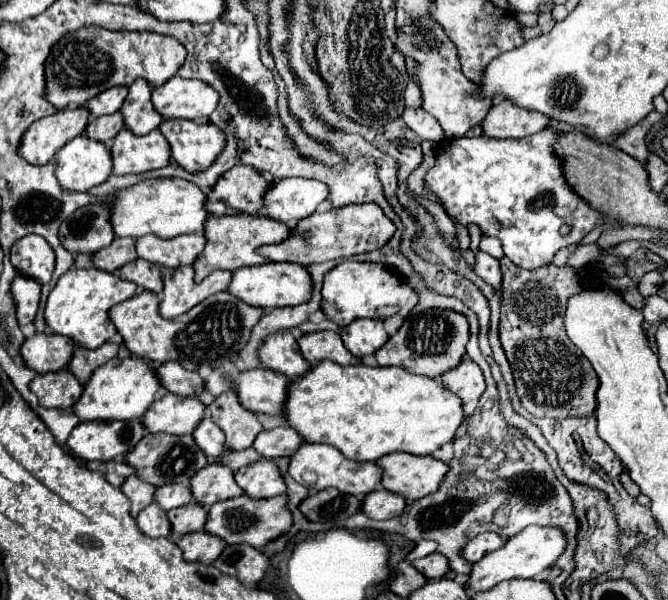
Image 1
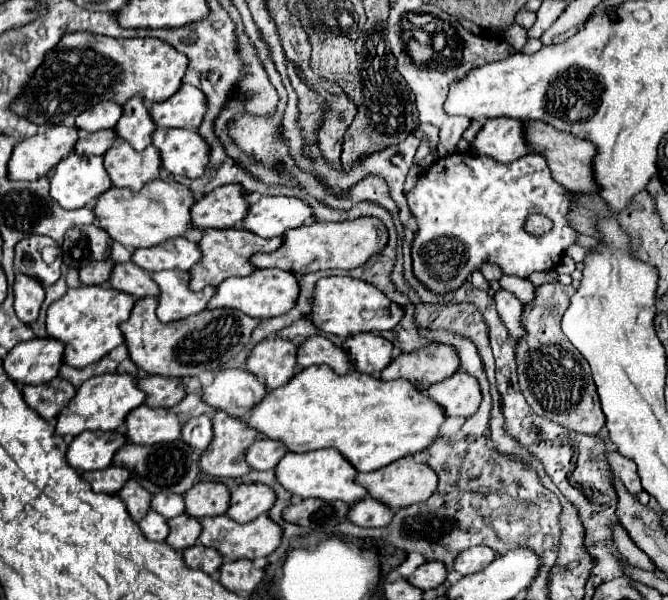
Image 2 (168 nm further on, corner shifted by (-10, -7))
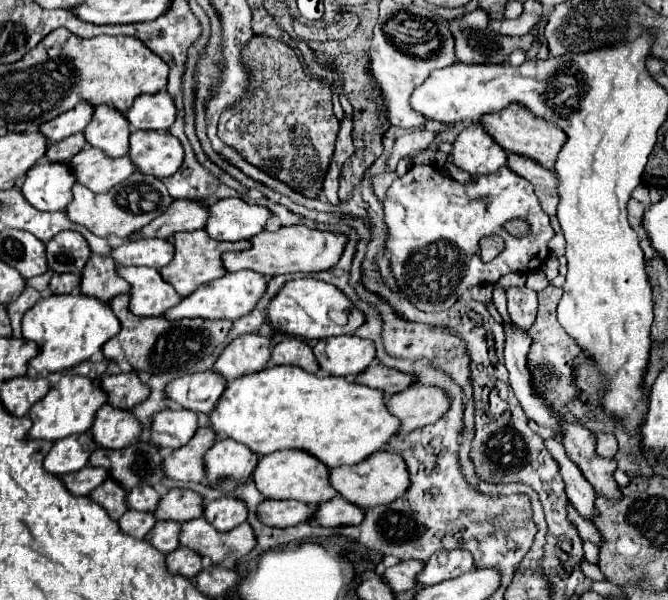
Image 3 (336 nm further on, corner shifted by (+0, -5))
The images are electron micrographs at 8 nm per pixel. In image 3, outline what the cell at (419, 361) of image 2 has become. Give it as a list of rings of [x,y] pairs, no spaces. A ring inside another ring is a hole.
[[[373,362],[369,368],[365,368],[355,378],[355,382],[369,386],[369,388],[375,388],[375,390],[381,390],[385,394],[385,398],[389,398],[389,396],[409,388],[411,378],[413,378],[411,374],[403,374],[403,372],[397,372],[397,370],[391,370],[387,366]]]

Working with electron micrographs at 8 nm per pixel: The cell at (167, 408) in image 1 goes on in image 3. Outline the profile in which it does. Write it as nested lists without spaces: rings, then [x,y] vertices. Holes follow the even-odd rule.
[[[105,404],[101,410],[97,410],[89,432],[97,446],[107,450],[121,450],[135,442],[141,432],[141,424],[129,410],[117,410]]]

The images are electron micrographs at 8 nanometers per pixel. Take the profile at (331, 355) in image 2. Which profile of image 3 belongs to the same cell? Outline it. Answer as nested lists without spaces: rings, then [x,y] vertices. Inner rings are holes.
[[[287,336],[279,344],[275,344],[275,348],[271,350],[269,364],[291,364],[291,366],[303,368],[305,372],[319,370],[319,364],[313,356],[311,346],[295,336]]]

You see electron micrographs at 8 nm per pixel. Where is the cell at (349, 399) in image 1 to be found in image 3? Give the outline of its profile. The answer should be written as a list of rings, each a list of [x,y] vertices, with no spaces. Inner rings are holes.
[[[269,366],[265,370],[245,374],[227,382],[217,406],[209,414],[209,428],[217,434],[225,434],[245,446],[257,456],[265,456],[277,450],[303,450],[313,454],[325,466],[335,468],[343,464],[357,464],[377,452],[391,436],[397,434],[399,420],[385,410],[381,390],[373,390],[337,376],[315,376],[297,366]]]

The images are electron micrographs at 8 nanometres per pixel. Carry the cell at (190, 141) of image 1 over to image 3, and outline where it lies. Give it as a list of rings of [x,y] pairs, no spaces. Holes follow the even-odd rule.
[[[137,130],[129,138],[129,158],[141,174],[167,178],[183,162],[183,146],[169,132]]]

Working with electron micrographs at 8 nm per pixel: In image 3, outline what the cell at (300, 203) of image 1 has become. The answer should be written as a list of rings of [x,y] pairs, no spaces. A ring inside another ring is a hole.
[[[223,198],[223,200],[217,200],[215,204],[209,206],[209,218],[205,222],[205,232],[213,240],[225,240],[225,242],[249,240],[249,238],[253,238],[255,234],[259,234],[265,228],[265,222],[269,218],[273,218],[273,214],[263,206],[247,204],[241,198]]]

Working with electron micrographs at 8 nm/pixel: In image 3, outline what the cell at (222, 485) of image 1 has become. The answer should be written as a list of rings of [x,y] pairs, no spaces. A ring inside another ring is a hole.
[[[173,488],[169,490],[161,500],[153,516],[157,520],[175,520],[175,522],[185,522],[191,520],[191,516],[201,518],[203,516],[203,506],[201,506],[201,496],[189,488]]]

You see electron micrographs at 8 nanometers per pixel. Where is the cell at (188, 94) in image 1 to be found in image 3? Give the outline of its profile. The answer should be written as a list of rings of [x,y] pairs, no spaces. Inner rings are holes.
[[[167,90],[153,96],[137,96],[125,114],[131,130],[159,130],[165,132],[175,122],[175,104]]]

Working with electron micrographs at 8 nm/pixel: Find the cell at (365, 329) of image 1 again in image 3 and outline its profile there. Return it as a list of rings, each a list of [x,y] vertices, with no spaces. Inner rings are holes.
[[[353,334],[331,336],[319,340],[313,354],[325,374],[331,376],[357,376],[375,360],[375,344]]]

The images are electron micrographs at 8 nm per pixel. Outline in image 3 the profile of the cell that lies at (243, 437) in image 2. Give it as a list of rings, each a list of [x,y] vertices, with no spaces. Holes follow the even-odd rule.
[[[199,428],[197,434],[181,448],[171,452],[163,460],[165,476],[179,482],[201,482],[203,472],[203,454],[213,446],[217,436],[209,428]]]

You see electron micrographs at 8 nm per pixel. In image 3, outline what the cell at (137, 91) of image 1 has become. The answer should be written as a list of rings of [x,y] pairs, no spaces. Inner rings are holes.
[[[107,104],[93,108],[93,118],[83,130],[87,144],[103,150],[109,158],[119,158],[129,152],[129,134],[131,130],[125,114]]]

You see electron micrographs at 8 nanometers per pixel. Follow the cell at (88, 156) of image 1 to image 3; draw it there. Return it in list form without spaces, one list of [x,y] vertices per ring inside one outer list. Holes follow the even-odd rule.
[[[43,160],[27,172],[21,194],[33,208],[41,212],[65,210],[73,198],[73,184],[75,178],[69,166]]]

